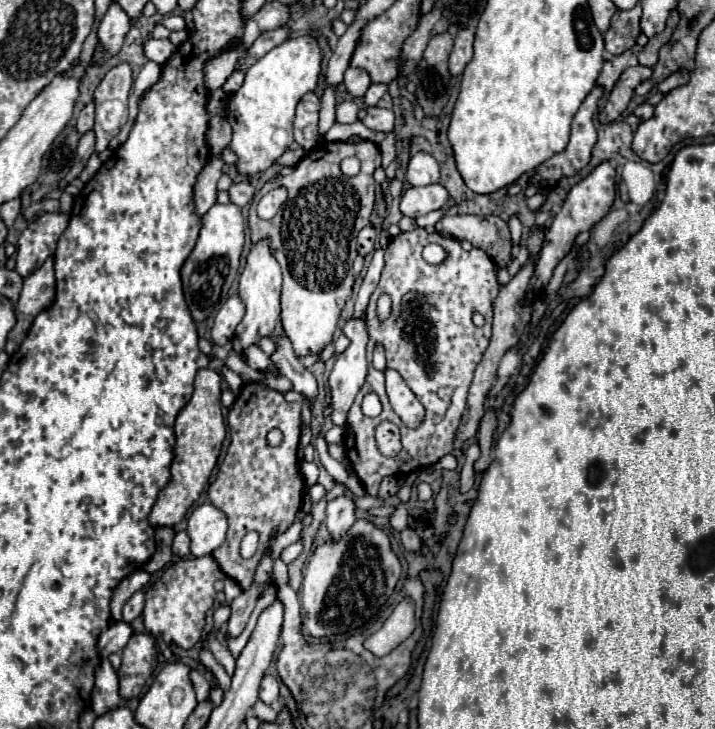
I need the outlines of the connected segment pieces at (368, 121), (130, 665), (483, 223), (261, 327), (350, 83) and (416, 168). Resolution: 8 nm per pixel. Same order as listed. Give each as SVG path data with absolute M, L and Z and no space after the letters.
M368 106L366 116L362 120L370 130L380 130L380 132L390 132L394 130L394 112L378 106Z
M134 634L122 652L120 694L122 698L138 696L156 668L156 640L150 634Z
M446 214L438 224L436 232L444 238L468 240L474 248L484 250L496 264L506 268L512 258L512 238L508 224L498 216L460 216Z
M262 240L258 244L254 244L246 258L246 268L240 276L238 296L240 296L242 304L246 306L246 314L244 314L242 322L238 324L236 334L232 338L232 346L238 356L244 356L244 350L248 350L250 346L258 346L258 342L262 338L268 338L274 334L276 322L280 320L280 284L282 284L280 266L268 248L268 242Z
M348 68L344 72L344 86L354 98L362 98L370 86L370 76L360 68Z
M426 152L414 154L410 158L410 164L408 164L406 180L408 180L410 186L430 186L430 184L436 184L440 180L438 162L430 154L426 154Z

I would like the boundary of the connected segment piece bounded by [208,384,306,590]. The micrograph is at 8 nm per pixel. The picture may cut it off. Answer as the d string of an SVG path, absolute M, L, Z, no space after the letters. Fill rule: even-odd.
M246 384L242 388L242 394L236 398L234 406L230 408L228 426L230 426L232 442L230 442L228 454L226 454L226 458L218 470L218 478L208 488L208 496L210 496L212 504L218 506L222 512L226 512L228 526L230 526L226 542L220 548L216 548L212 552L212 556L216 558L220 570L226 576L230 576L232 580L236 580L242 586L242 590L250 590L250 586L254 582L254 572L258 568L258 560L262 560L262 556L272 548L274 538L278 534L286 532L294 524L296 514L300 512L300 506L304 500L304 492L306 492L306 484L304 484L300 464L298 464L298 456L296 456L298 442L300 442L300 424L302 424L300 410L302 410L302 405L298 402L287 402L282 393L276 392L276 390L268 390L262 384L256 388L258 388L258 392L250 394L250 384ZM274 428L278 428L284 436L280 446L270 446L266 440L266 434ZM250 530L260 532L260 544L258 544L258 552L250 560L244 560L244 558L240 558L240 542L242 542L244 534L248 534Z

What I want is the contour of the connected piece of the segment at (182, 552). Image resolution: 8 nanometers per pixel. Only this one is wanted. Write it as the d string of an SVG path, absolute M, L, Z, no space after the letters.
M178 532L176 538L174 538L174 544L172 544L172 552L176 556L188 556L190 554L190 538L186 532Z

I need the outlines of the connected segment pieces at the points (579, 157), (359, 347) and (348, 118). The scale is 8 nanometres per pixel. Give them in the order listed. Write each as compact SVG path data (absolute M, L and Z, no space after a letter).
M598 86L586 96L586 100L582 102L580 110L574 116L574 128L566 150L542 162L536 168L536 176L530 182L560 180L562 176L574 176L590 162L590 154L596 144L596 128L592 124L592 116L596 112L600 96L602 96L602 88Z
M348 320L342 328L346 337L352 340L350 348L336 358L330 372L330 394L332 394L332 422L346 426L348 410L354 404L354 396L366 380L366 326L364 320Z
M344 100L338 108L336 108L336 120L340 124L352 124L358 120L358 106L352 100Z

